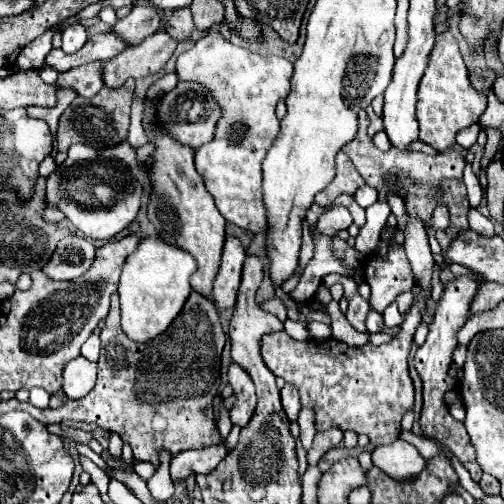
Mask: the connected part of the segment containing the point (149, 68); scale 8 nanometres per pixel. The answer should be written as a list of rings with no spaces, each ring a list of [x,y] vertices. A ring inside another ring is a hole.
[[[158,31],[140,45],[126,47],[126,51],[102,63],[104,85],[116,89],[122,87],[130,77],[138,79],[158,73],[172,57],[176,45],[176,39],[172,39],[166,31]]]

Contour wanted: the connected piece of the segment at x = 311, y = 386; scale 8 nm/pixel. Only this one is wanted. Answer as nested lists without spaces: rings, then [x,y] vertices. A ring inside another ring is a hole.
[[[414,303],[404,315],[398,337],[380,347],[370,343],[364,347],[350,347],[336,339],[296,341],[284,331],[268,333],[260,339],[260,355],[276,377],[282,377],[298,389],[302,407],[314,411],[316,431],[338,427],[340,431],[368,435],[374,447],[390,445],[400,435],[402,415],[410,411],[414,403],[414,387],[406,359],[420,321],[422,303]]]

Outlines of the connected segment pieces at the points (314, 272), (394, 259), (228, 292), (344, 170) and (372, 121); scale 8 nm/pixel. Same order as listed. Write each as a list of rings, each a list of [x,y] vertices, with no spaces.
[[[320,235],[316,239],[316,249],[314,249],[314,257],[312,261],[306,265],[304,269],[304,275],[300,277],[300,283],[298,287],[290,293],[294,301],[304,301],[308,303],[318,285],[322,283],[322,279],[330,273],[338,273],[338,275],[344,275],[344,277],[352,277],[354,271],[352,269],[346,269],[342,261],[338,261],[332,251],[330,251],[330,243],[332,243],[332,237],[326,237],[326,235]]]
[[[390,247],[386,259],[372,255],[372,257],[366,261],[366,265],[364,265],[364,277],[366,277],[366,283],[368,283],[370,289],[372,289],[370,305],[372,305],[372,309],[376,309],[378,313],[382,313],[400,293],[412,289],[412,269],[408,267],[408,257],[406,257],[406,253],[404,253],[402,247]]]
[[[228,237],[224,243],[224,251],[222,251],[220,271],[216,275],[216,283],[212,289],[212,299],[214,299],[214,305],[218,307],[218,311],[232,309],[236,305],[242,263],[246,259],[244,255],[246,255],[246,251],[240,245],[240,241]]]
[[[338,153],[336,157],[336,177],[334,181],[322,191],[316,195],[316,203],[320,207],[328,207],[334,203],[334,199],[342,193],[348,193],[348,195],[354,195],[356,189],[360,189],[366,181],[362,179],[362,175],[356,171],[356,167],[352,167],[352,161],[348,159],[346,153]]]
[[[371,106],[366,107],[365,110],[369,117],[368,135],[372,137],[372,135],[376,135],[376,133],[384,129],[383,121],[374,113]]]

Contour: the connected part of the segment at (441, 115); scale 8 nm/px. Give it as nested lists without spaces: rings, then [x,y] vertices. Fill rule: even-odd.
[[[450,31],[436,35],[436,45],[430,53],[430,63],[418,85],[416,121],[420,125],[420,141],[432,145],[436,151],[444,151],[456,143],[456,133],[478,123],[486,109],[486,97],[478,95],[468,79],[460,49]]]

